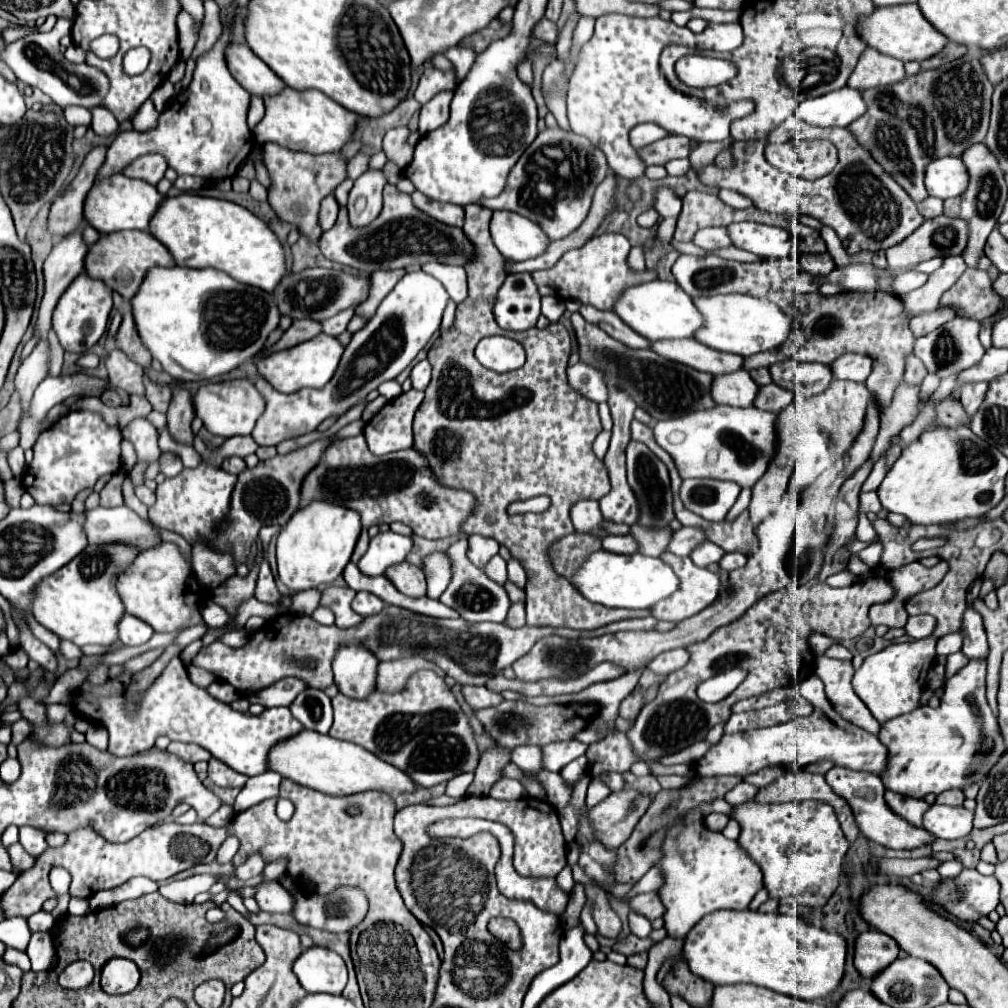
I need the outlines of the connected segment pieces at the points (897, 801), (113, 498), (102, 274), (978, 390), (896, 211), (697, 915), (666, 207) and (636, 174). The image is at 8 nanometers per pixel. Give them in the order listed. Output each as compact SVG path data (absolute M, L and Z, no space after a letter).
M886 791L884 799L886 799L886 805L890 805L890 809L892 809L896 815L900 815L902 819L906 819L906 821L908 821L910 825L914 825L914 827L920 827L920 825L922 825L922 815L924 815L924 811L930 807L924 799L918 801L918 799L902 797L902 795L890 793L890 791Z
M118 469L112 479L106 483L106 487L100 491L100 505L102 507L118 507L124 505L124 497L122 497L122 481L126 477L124 469Z
M122 231L102 235L94 245L90 245L84 261L84 269L92 279L104 281L112 291L126 299L132 299L150 267L172 267L174 259L162 247L162 243L146 231Z
M988 383L962 385L962 397L960 397L960 401L962 401L962 407L964 407L964 411L966 411L968 417L972 417L978 411L986 389L988 389Z
M796 121L790 131L792 139L830 139L838 147L838 165L832 173L808 181L804 177L792 177L772 167L764 159L764 145L768 141L734 141L730 147L730 155L734 163L730 167L718 167L716 163L704 165L696 169L698 179L712 189L732 189L748 199L758 209L786 213L786 215L810 215L820 223L832 227L842 241L846 253L854 255L860 251L884 251L898 243L902 243L908 235L912 235L922 223L912 197L892 179L890 173L882 169L880 163L874 161L868 149L864 149L856 137L844 127L814 127L804 121Z
M724 799L704 801L702 805L692 809L682 819L682 823L674 825L674 829L670 829L668 837L660 845L662 857L654 865L662 871L664 885L656 893L666 907L664 929L668 936L686 937L706 913L718 909L746 909L758 889L764 887L758 863L752 861L736 841L730 841L722 833L714 833L704 825L706 815L728 815L730 811L732 805L728 805Z
M658 187L654 193L654 209L660 213L660 217L678 215L682 209L682 199L672 187Z
M606 15L596 19L594 35L588 43L582 45L576 69L570 77L570 97L568 97L568 121L570 129L578 135L590 137L598 145L610 169L628 179L636 181L644 177L646 165L628 141L628 131L644 121L654 121L670 133L688 135L694 141L724 141L730 137L730 121L754 111L754 103L738 101L722 113L714 113L708 107L704 109L700 101L680 95L662 77L658 69L658 59L664 47L684 45L692 49L731 52L740 47L744 40L743 29L739 22L732 25L712 23L701 33L695 34L687 27L678 27L660 17L640 19L640 17L622 17Z

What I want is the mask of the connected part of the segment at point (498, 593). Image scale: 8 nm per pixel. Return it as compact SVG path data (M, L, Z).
M466 539L456 541L448 551L446 557L450 559L452 565L452 579L450 585L446 587L446 591L442 593L440 601L452 609L456 609L460 613L462 619L470 621L470 623L478 623L478 621L494 621L494 623L504 623L506 619L506 611L510 609L510 599L504 591L502 585L494 583L492 579L486 577L486 573L482 569L478 569L464 553L464 547L468 547Z

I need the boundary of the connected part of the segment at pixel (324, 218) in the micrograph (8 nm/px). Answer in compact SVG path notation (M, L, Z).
M328 195L322 199L322 207L320 207L320 225L324 231L328 231L334 223L336 223L336 217L338 217L338 203L334 199L334 195Z

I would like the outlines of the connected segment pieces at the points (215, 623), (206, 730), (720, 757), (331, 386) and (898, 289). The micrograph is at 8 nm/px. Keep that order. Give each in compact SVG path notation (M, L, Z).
M206 601L202 607L200 607L200 613L202 613L202 619L206 621L206 625L208 627L222 627L222 625L226 625L226 621L228 621L228 613L220 607L220 605L216 605L214 601Z
M174 657L142 693L142 701L134 715L126 713L124 695L96 697L90 693L72 693L72 703L78 717L98 723L108 731L108 751L118 757L148 751L154 747L158 735L166 735L170 741L196 743L204 747L212 753L212 757L248 777L268 771L268 749L272 749L272 745L302 731L302 725L292 717L288 707L264 709L260 715L234 711L230 705L214 699L206 689L196 687L188 679L186 667L178 657Z
M814 711L810 717L804 717L798 721L722 735L720 743L712 745L706 751L706 755L696 761L694 769L700 777L718 777L718 775L746 777L772 765L796 763L798 767L806 767L822 759L832 759L840 767L870 771L878 775L886 765L886 747L880 743L876 735L866 733L864 729L858 729L856 725L850 725L844 719L832 721L824 713Z
M424 271L406 273L398 285L384 297L376 315L352 335L346 345L340 365L322 389L304 389L284 395L270 387L262 377L256 379L256 389L266 401L266 409L256 421L252 439L258 445L278 445L280 441L292 439L314 431L328 417L342 417L348 409L366 399L366 395L378 389L380 383L396 379L428 343L428 339L440 329L442 313L448 303L448 293L440 281Z
M906 271L906 273L902 273L902 275L898 275L894 279L894 293L898 293L902 297L902 295L910 293L912 289L918 289L918 287L922 287L926 283L926 277L928 277L926 273Z

